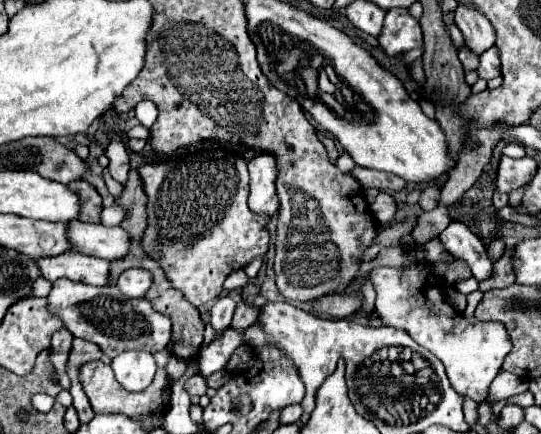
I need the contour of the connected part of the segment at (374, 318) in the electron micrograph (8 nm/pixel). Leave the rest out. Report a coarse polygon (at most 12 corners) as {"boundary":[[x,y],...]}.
{"boundary":[[433,263],[375,267],[371,327],[407,331],[473,401],[511,351],[453,309]]}

